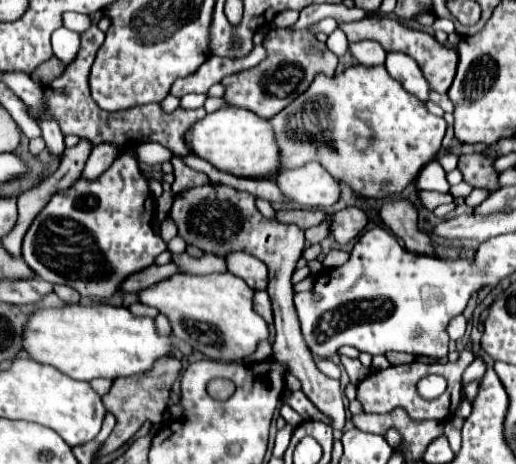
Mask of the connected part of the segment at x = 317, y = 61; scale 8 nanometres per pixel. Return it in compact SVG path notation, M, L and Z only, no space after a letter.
M269 29L263 39L263 47L267 57L259 65L221 79L221 85L225 87L223 99L227 105L253 111L261 119L269 119L287 107L311 85L317 73L323 71L333 75L337 67L337 55L331 53L325 43L319 43L309 29Z

